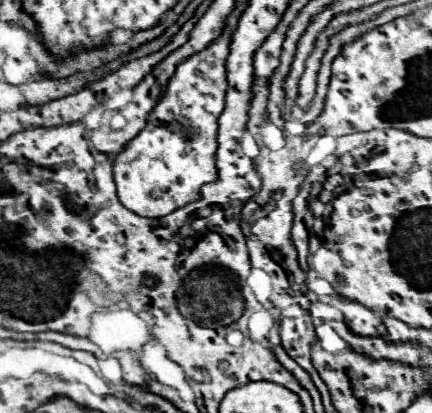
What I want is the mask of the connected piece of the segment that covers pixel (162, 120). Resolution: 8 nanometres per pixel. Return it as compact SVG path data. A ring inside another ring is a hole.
M227 22L223 34L207 46L203 52L193 54L185 62L181 62L169 80L167 92L163 94L161 102L153 108L147 126L127 144L123 154L115 160L115 182L117 182L117 196L121 204L145 218L161 218L171 214L173 210L195 202L201 198L201 186L217 180L217 166L215 166L215 152L217 152L217 118L225 110L225 94L227 94L227 74L225 74L225 60L229 56L231 34L235 32L237 22Z

